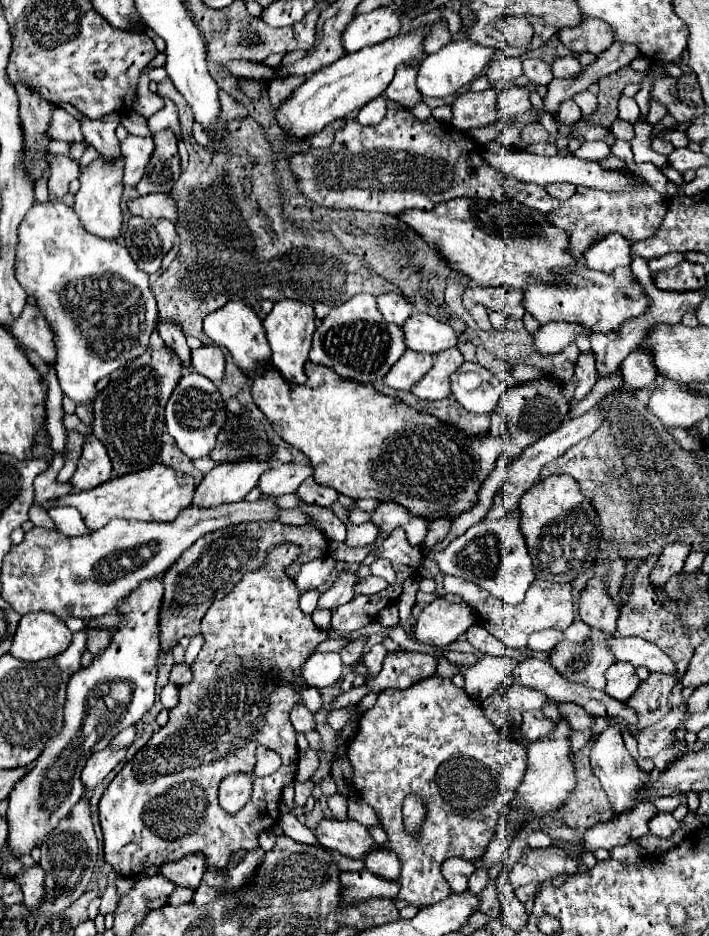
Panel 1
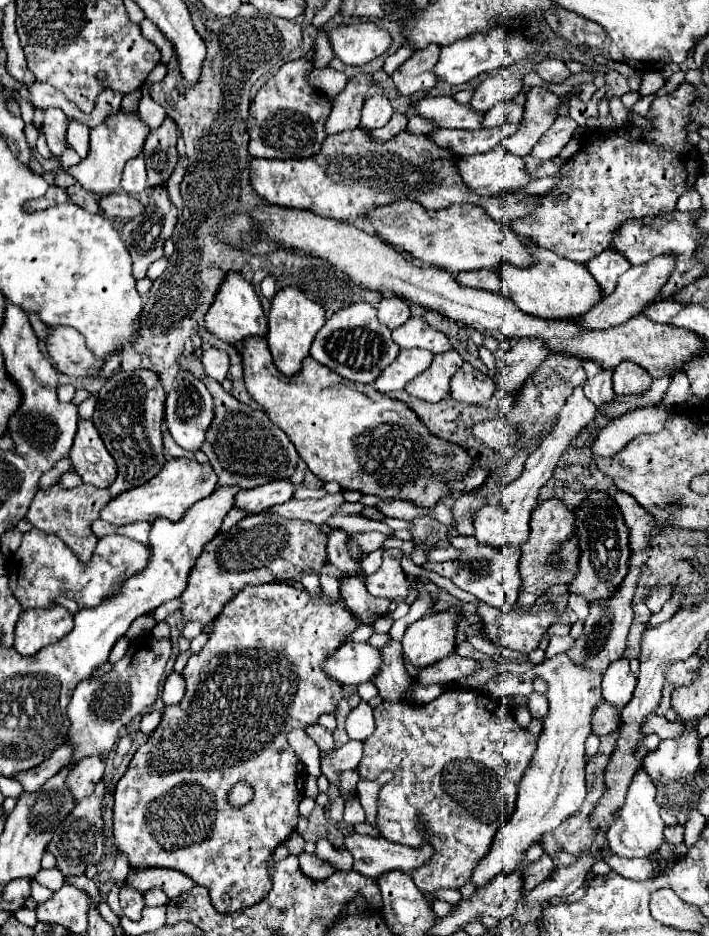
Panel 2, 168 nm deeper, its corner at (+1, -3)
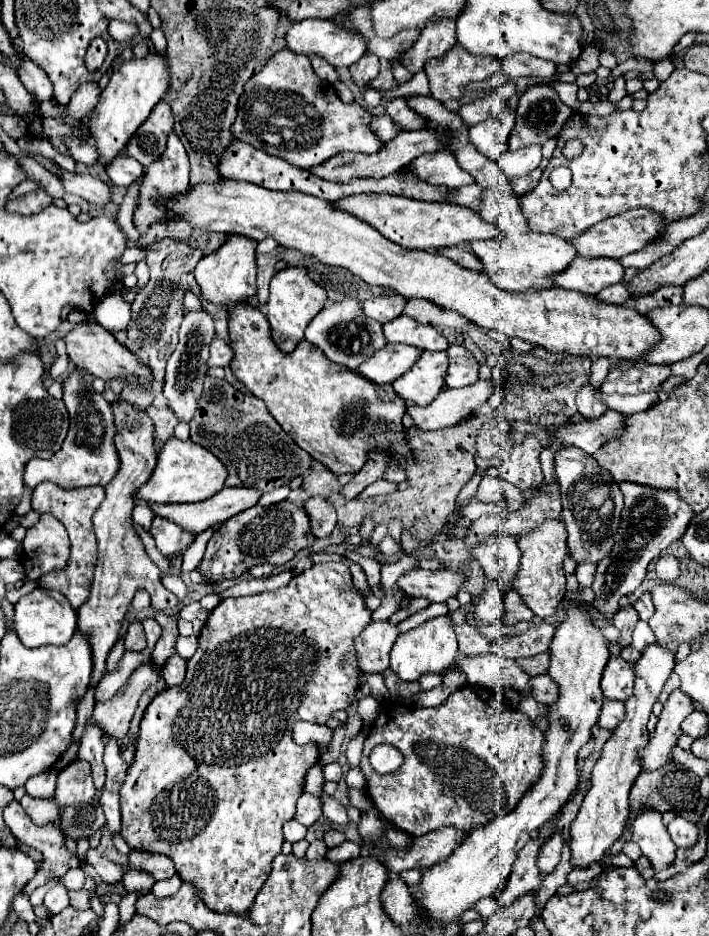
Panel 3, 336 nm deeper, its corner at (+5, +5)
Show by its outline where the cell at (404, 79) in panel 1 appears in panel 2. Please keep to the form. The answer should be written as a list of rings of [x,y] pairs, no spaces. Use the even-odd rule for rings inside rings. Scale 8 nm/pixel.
[[[426,47],[416,51],[408,61],[404,61],[392,75],[394,85],[402,95],[410,95],[416,91],[428,91],[438,83],[434,75],[434,65],[440,57],[440,47]]]

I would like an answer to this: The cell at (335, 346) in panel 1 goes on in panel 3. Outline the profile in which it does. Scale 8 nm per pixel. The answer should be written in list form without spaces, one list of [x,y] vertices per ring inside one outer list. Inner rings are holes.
[[[354,297],[344,299],[340,303],[328,303],[306,327],[306,339],[316,345],[318,349],[322,349],[322,353],[338,363],[348,367],[350,371],[358,371],[358,367],[370,359],[376,351],[380,351],[388,341],[382,333],[382,323],[368,319],[362,311],[362,303]]]

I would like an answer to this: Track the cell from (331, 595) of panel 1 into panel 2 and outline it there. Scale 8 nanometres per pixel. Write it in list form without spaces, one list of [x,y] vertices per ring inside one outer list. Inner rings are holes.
[[[332,527],[330,533],[326,535],[328,561],[334,563],[344,575],[360,575],[358,573],[358,563],[350,557],[346,543],[348,543],[348,533]]]

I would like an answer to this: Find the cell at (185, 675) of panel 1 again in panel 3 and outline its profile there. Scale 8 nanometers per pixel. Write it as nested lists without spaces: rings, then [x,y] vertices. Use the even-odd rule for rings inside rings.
[[[190,635],[190,637],[178,637],[178,641],[176,641],[176,653],[180,657],[184,657],[184,659],[190,659],[194,655],[194,651],[196,651],[196,641],[198,639],[194,635]]]

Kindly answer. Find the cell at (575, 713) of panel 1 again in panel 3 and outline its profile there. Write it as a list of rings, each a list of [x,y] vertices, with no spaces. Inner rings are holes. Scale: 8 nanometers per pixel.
[[[654,641],[642,649],[642,657],[634,665],[636,683],[634,683],[634,693],[630,695],[630,699],[624,703],[604,699],[598,725],[604,729],[614,729],[616,725],[618,727],[612,731],[612,737],[606,741],[602,755],[594,765],[592,787],[588,789],[582,801],[582,807],[570,827],[572,867],[588,867],[590,863],[598,863],[604,857],[604,853],[612,847],[612,843],[622,837],[628,809],[630,809],[628,807],[630,787],[634,779],[638,777],[638,773],[642,771],[638,763],[638,751],[646,747],[646,739],[650,739],[646,723],[652,713],[652,705],[658,701],[662,687],[668,681],[674,665],[676,665],[676,651],[670,651],[670,647],[658,647],[658,641]],[[624,705],[626,705],[626,717],[624,717]]]

